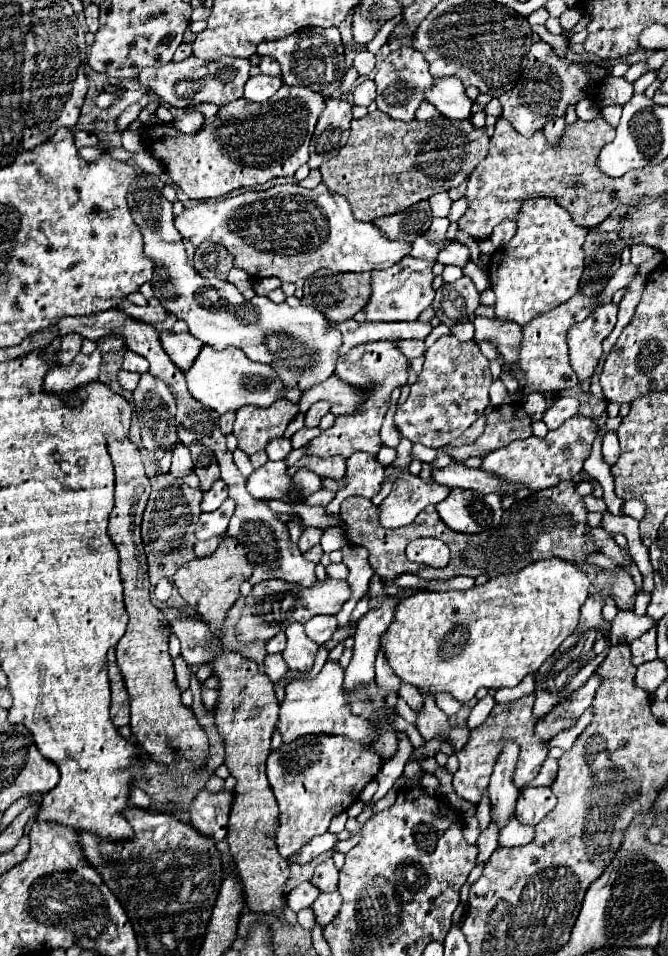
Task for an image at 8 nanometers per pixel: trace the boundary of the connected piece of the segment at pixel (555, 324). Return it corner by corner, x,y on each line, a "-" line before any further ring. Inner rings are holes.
601,292
595,294
595,298
587,298
585,294
577,294
569,302
557,306
555,310
551,310
547,314
539,314
527,326
523,326
523,342
521,342
521,352
519,352
519,364
521,364
521,370
527,374
527,380
529,380
529,386
521,388
523,394
567,390
567,388
573,388
579,384
577,374
569,366
567,332
573,324
583,322
587,316
591,316
591,312
599,304
599,300
601,300

